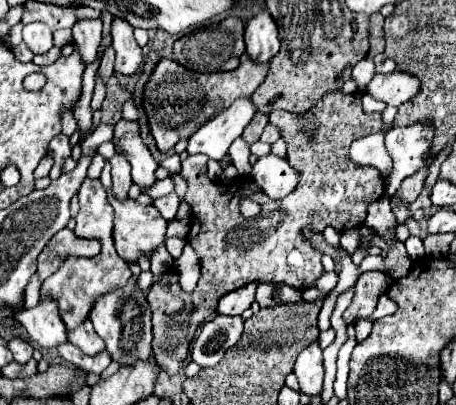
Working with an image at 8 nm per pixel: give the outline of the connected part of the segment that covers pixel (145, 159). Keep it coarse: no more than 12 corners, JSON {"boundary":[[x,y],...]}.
{"boundary":[[115,123],[115,151],[133,183],[153,185],[157,161],[139,135],[139,123]]}

